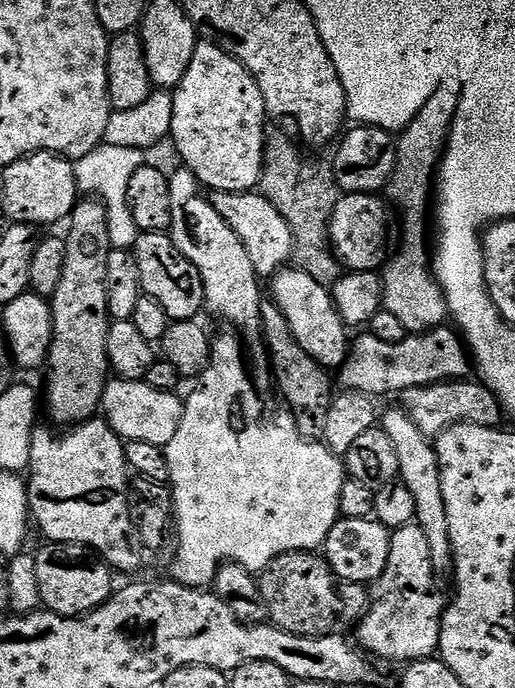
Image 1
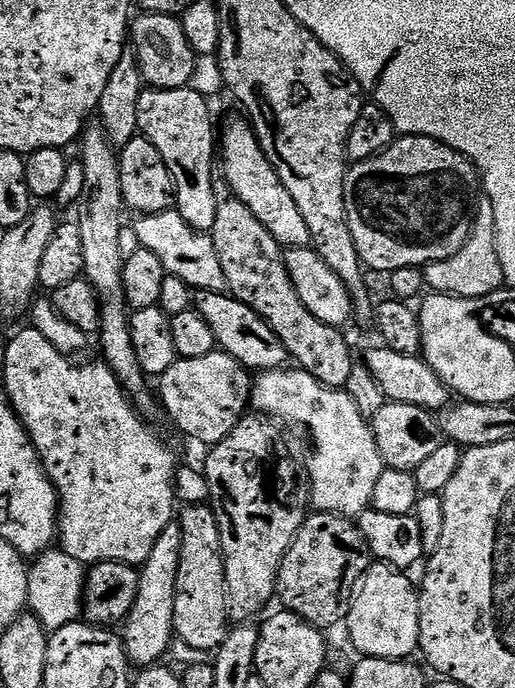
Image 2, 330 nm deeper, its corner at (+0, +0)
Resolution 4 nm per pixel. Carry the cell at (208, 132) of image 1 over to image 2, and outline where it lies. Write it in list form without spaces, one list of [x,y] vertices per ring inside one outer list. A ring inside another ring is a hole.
[[[247,119],[230,121],[224,132],[222,128],[222,135],[218,140],[218,156],[222,164],[224,160],[222,176],[232,187],[232,193],[248,207],[254,218],[258,218],[258,222],[262,222],[262,226],[266,226],[266,230],[270,230],[270,234],[279,242],[281,248],[287,250],[312,247],[310,230],[306,230],[302,213],[299,212],[294,198],[290,198],[290,190],[282,186],[282,178],[278,178],[274,166],[266,158],[256,131]]]

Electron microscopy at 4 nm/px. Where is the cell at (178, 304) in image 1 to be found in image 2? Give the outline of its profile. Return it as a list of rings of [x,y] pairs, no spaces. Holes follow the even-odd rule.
[[[199,289],[194,296],[194,310],[199,316],[206,318],[210,330],[214,330],[219,351],[230,354],[253,373],[273,372],[289,363],[290,357],[282,338],[278,338],[278,334],[274,334],[272,327],[258,313],[250,310],[250,306],[246,306],[235,296]]]

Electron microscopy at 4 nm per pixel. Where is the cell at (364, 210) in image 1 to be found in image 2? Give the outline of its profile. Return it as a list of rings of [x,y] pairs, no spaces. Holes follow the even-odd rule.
[[[400,136],[385,152],[369,160],[355,161],[344,177],[344,209],[350,234],[354,234],[354,246],[358,246],[365,269],[391,274],[394,270],[423,269],[426,264],[454,258],[470,238],[481,192],[480,173],[476,167],[434,138]]]

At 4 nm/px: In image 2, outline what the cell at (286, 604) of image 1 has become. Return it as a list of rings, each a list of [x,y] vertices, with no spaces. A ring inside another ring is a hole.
[[[313,511],[298,530],[276,579],[276,596],[283,607],[308,624],[328,630],[331,624],[347,621],[348,604],[357,582],[373,564],[359,527],[349,517]]]

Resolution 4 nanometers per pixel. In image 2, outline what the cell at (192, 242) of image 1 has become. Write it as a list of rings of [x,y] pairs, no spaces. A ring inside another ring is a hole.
[[[148,88],[138,98],[138,126],[139,135],[145,136],[150,142],[154,142],[158,154],[162,154],[162,162],[166,162],[166,170],[170,170],[170,178],[174,185],[175,211],[186,218],[186,222],[194,230],[211,233],[214,226],[214,218],[218,215],[218,202],[214,198],[214,173],[212,163],[218,160],[218,132],[212,129],[212,112],[208,109],[209,101],[204,99],[194,89],[175,88]]]

